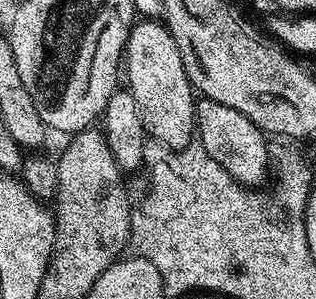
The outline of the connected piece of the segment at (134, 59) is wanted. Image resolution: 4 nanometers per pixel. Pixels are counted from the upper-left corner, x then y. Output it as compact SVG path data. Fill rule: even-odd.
M157 20L139 22L130 29L129 39L125 41L123 74L129 77L127 88L135 96L135 104L139 104L146 135L170 150L182 150L195 138L194 88L168 26Z

